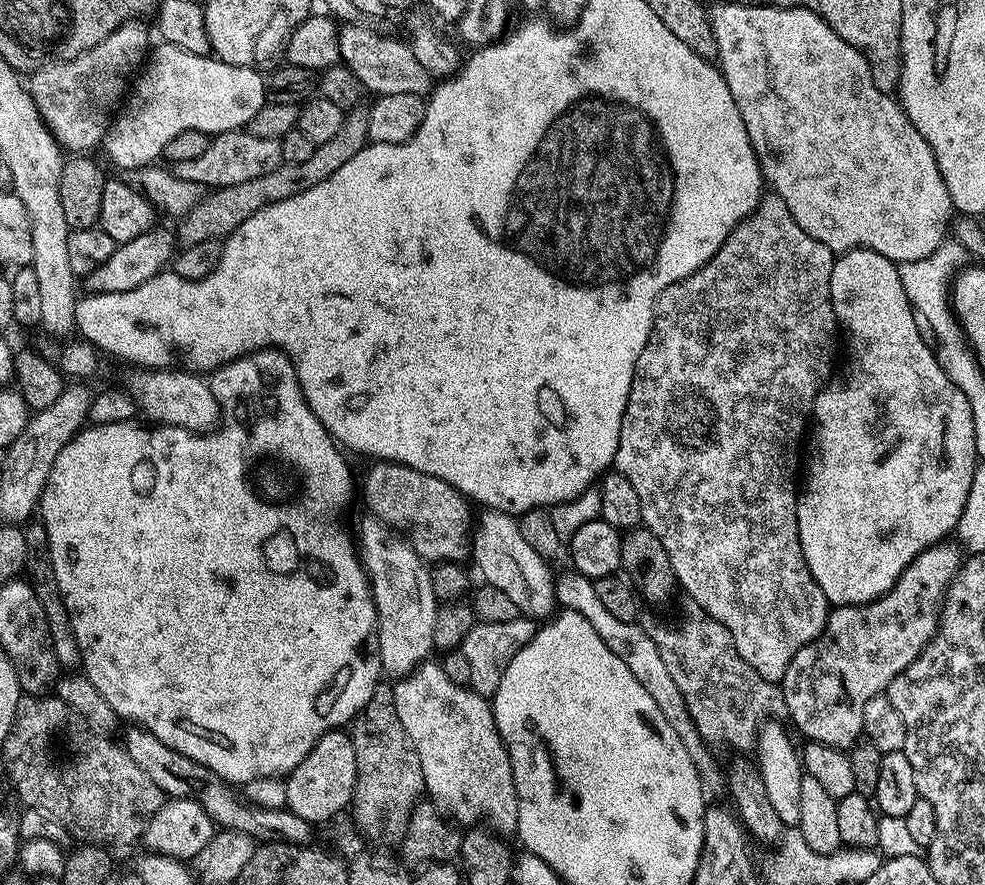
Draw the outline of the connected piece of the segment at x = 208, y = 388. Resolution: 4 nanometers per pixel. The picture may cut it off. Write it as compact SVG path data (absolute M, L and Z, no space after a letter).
M167 368L133 372L136 373L126 383L126 391L131 394L137 409L143 415L145 412L153 425L169 424L175 428L185 428L187 432L208 434L221 423L220 407L216 404L212 385L203 375Z

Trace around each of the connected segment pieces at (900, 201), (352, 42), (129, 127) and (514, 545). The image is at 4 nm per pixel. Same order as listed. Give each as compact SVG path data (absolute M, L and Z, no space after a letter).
M763 2L716 4L708 8L708 21L716 39L715 59L720 60L718 71L726 82L728 95L734 98L736 112L742 114L744 135L750 138L754 159L760 163L760 175L766 181L767 187L768 184L772 187L769 189L774 195L786 202L786 210L794 214L794 222L798 222L798 226L802 226L802 230L806 230L810 238L822 242L836 254L847 252L849 248L869 248L897 262L926 258L926 254L934 254L934 250L945 243L947 236L944 235L947 232L949 235L954 209L950 190L946 190L946 182L942 182L942 170L938 170L934 150L930 150L926 138L922 138L922 134L914 130L910 118L899 103L889 93L874 86L872 68L861 52L850 46L846 38L834 34L834 30L821 16L805 8L771 8Z
M345 24L339 29L342 63L362 82L365 93L373 97L386 94L414 94L427 97L434 87L434 78L414 58L414 50L404 41L383 36L364 24Z
M160 42L157 45L157 48L155 45L151 49L142 71L135 77L122 107L113 115L108 132L102 141L105 154L118 167L124 168L123 170L157 163L163 157L169 142L185 130L202 130L209 134L219 134L243 129L254 118L254 114L262 110L266 102L266 80L257 69L227 64L217 60L212 54L206 56L190 54L190 50L182 50L173 44Z
M484 510L475 517L470 537L470 556L476 559L476 568L481 572L483 583L498 586L518 606L520 615L537 622L544 622L557 611L556 582L548 570L549 561L538 554L522 538L517 517L506 512Z

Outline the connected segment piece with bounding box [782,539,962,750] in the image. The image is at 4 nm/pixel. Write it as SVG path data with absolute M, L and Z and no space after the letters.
M951 539L941 540L940 543L930 546L902 574L896 579L896 584L885 596L872 600L868 604L853 604L851 606L836 606L828 613L828 621L818 638L798 654L786 666L786 674L782 681L782 704L788 707L788 716L792 719L791 727L804 735L805 741L813 740L826 746L852 748L861 739L864 723L862 710L870 698L881 695L887 689L889 682L932 641L932 635L940 625L940 609L944 603L944 593L952 585L952 579L960 570L962 563L961 549Z

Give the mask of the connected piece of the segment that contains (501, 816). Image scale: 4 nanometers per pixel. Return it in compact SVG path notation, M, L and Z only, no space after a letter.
M432 663L418 665L410 675L399 677L391 685L394 710L398 710L398 722L402 722L402 730L406 730L408 740L418 754L427 795L449 821L463 826L476 826L483 822L491 831L505 838L511 837L518 826L516 783L510 754L496 729L492 705L471 687L450 682L443 667Z

